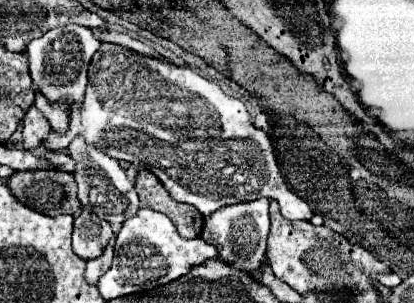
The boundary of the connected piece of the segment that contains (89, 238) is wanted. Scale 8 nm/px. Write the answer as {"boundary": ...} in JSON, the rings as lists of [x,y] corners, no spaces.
{"boundary":[[[83,209],[81,215],[75,217],[73,251],[83,259],[93,259],[107,247],[111,233],[111,225],[105,219]]]}

